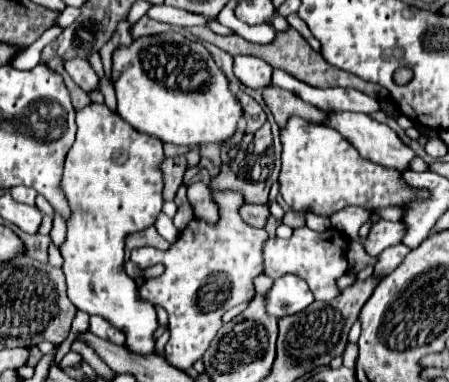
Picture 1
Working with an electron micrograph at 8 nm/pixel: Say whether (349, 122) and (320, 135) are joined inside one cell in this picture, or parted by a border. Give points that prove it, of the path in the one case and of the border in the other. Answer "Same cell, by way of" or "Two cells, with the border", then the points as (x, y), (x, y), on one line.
Two cells, with the border (325, 125), (335, 128), (344, 138), (347, 138), (362, 155), (362, 158), (367, 158), (370, 162), (375, 162), (385, 169), (397, 170), (401, 173)

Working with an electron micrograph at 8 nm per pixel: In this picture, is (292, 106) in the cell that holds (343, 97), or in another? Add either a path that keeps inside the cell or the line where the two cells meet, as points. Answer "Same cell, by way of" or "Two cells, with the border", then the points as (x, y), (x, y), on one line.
Two cells, with the border (272, 85), (289, 90), (298, 98), (308, 102), (308, 104), (312, 104), (312, 106), (328, 113)

